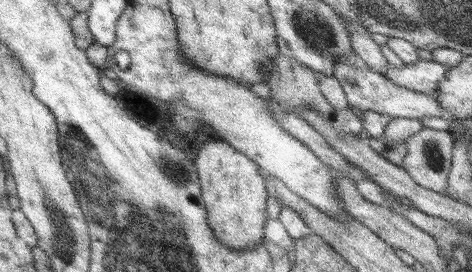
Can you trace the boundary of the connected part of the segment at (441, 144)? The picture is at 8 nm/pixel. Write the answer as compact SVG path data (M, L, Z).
M423 127L407 139L407 154L401 165L417 185L440 194L447 190L454 137L448 130Z

